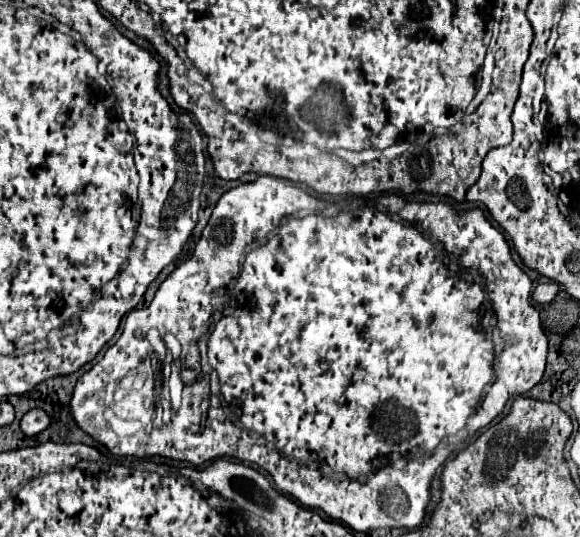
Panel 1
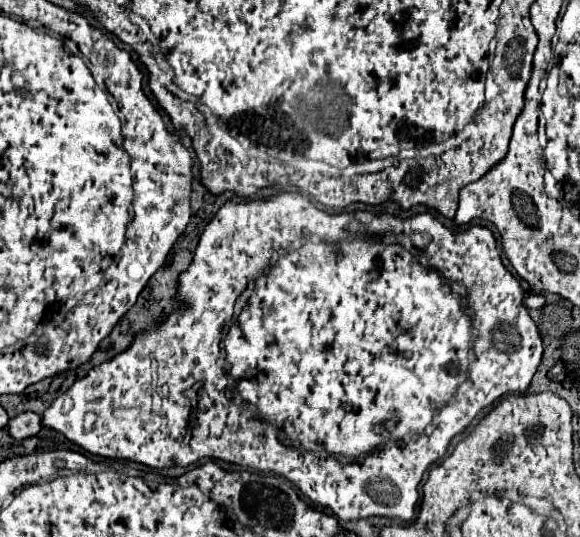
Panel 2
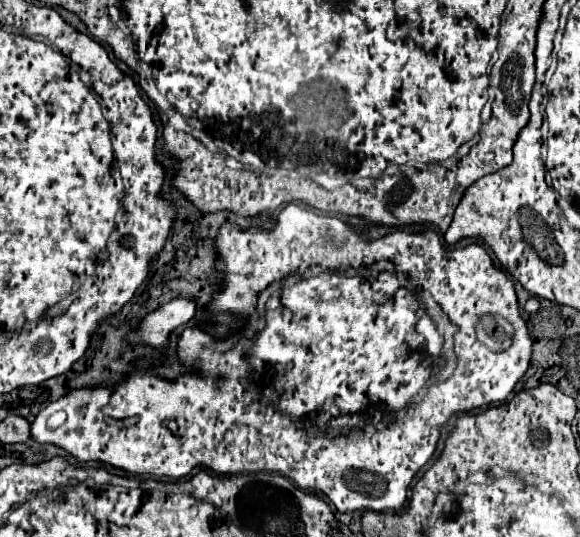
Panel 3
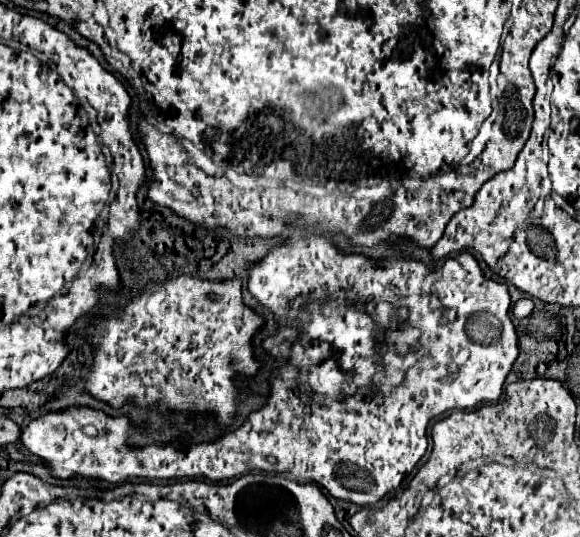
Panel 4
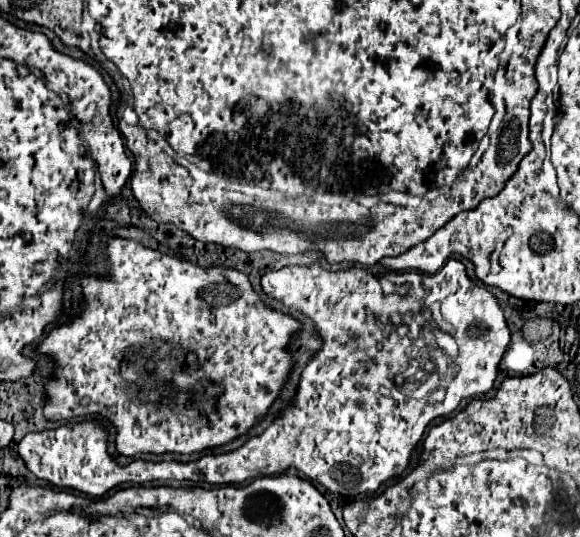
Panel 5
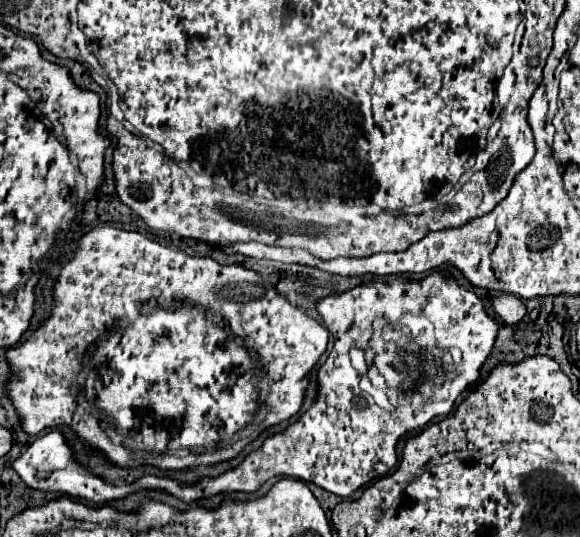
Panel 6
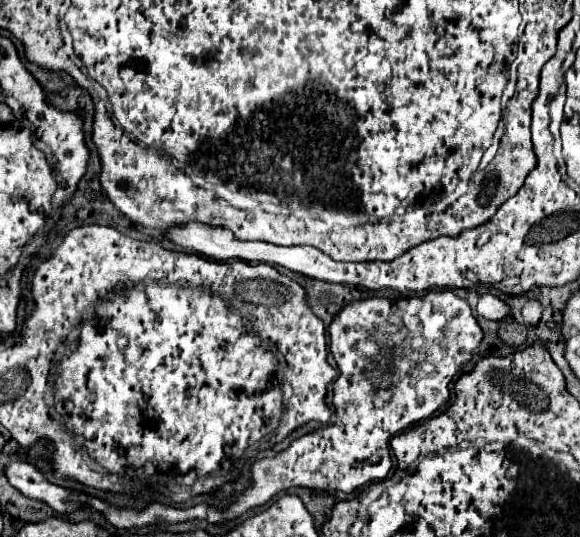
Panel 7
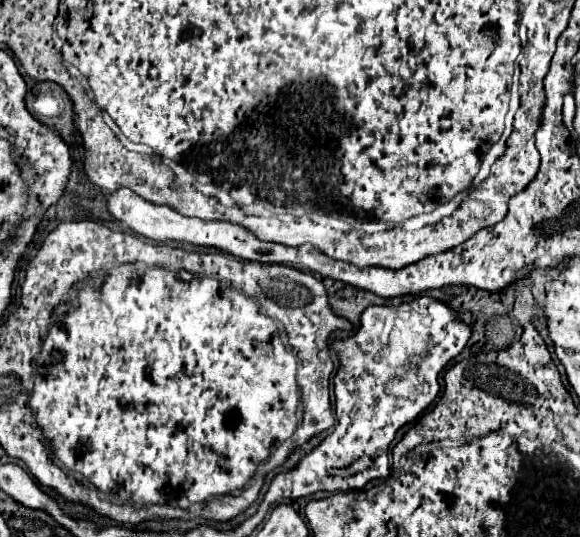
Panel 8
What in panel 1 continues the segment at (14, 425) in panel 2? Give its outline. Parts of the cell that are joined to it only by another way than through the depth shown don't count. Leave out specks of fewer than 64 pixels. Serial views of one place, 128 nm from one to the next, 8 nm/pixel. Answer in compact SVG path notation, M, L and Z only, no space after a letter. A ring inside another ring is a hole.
M34 408L34 410L26 412L20 422L20 428L26 436L36 436L42 430L46 430L48 426L50 426L50 416L42 408Z

